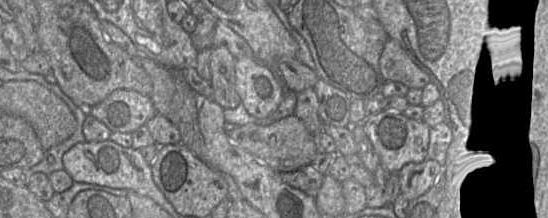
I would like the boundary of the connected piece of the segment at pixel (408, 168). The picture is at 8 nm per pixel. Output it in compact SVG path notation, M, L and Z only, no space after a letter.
M429 158L421 163L406 164L398 172L401 194L409 201L423 195L434 185L443 168Z

